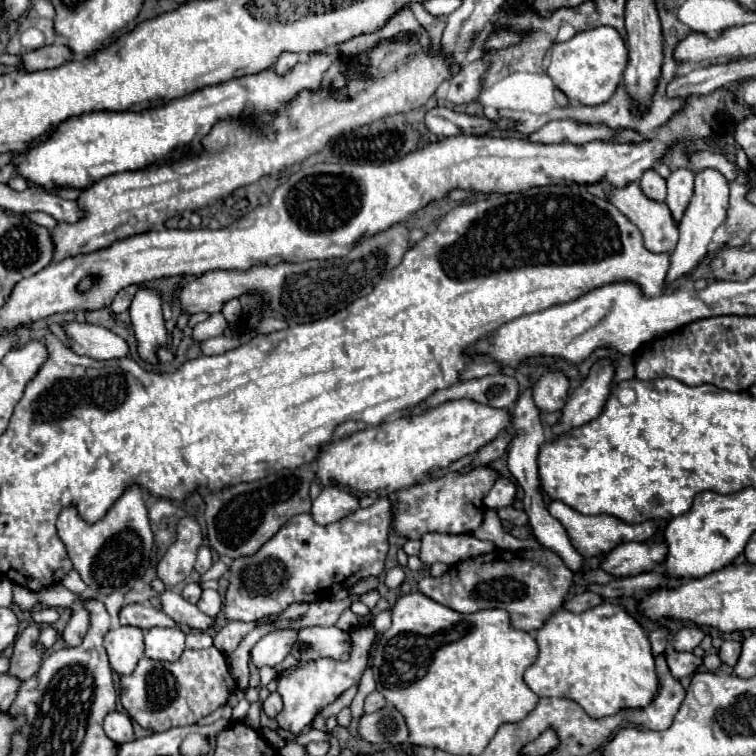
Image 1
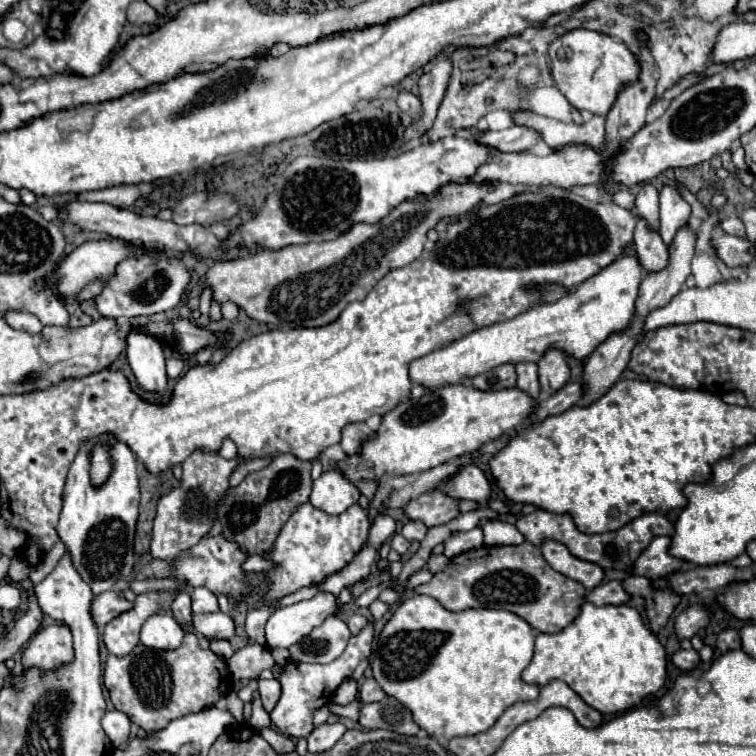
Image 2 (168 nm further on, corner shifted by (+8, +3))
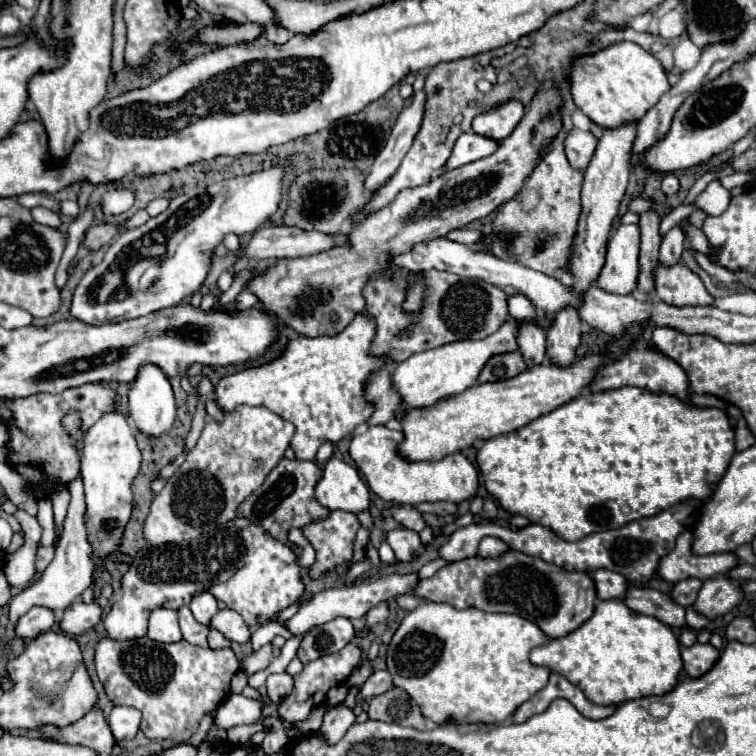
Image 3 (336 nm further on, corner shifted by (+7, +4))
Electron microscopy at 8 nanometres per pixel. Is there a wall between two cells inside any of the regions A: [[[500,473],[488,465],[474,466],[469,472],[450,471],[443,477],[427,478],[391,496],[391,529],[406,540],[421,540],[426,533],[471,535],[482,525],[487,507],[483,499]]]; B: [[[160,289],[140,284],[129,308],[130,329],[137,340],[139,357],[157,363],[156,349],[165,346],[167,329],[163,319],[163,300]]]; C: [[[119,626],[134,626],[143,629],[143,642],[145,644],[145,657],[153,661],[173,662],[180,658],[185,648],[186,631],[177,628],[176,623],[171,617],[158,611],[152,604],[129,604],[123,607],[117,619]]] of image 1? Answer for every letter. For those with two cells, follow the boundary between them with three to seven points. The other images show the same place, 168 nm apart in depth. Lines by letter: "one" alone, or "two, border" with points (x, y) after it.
A: one
B: one
C: two, border (177, 628), (154, 626), (144, 631)

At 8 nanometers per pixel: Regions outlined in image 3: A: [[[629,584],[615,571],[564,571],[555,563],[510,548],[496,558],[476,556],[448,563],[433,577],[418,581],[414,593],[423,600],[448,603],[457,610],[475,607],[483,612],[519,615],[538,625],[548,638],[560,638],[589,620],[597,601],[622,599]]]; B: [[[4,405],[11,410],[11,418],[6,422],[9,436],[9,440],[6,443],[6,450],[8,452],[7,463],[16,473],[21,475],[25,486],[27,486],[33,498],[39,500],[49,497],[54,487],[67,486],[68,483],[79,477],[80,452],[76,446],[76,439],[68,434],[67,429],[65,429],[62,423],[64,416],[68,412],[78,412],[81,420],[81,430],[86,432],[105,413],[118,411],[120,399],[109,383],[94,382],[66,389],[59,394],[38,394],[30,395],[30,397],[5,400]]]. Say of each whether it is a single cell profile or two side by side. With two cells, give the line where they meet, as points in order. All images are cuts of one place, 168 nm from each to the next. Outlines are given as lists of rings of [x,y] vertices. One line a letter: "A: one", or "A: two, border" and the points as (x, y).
A: two, border (588, 573), (593, 581), (597, 600)
B: one

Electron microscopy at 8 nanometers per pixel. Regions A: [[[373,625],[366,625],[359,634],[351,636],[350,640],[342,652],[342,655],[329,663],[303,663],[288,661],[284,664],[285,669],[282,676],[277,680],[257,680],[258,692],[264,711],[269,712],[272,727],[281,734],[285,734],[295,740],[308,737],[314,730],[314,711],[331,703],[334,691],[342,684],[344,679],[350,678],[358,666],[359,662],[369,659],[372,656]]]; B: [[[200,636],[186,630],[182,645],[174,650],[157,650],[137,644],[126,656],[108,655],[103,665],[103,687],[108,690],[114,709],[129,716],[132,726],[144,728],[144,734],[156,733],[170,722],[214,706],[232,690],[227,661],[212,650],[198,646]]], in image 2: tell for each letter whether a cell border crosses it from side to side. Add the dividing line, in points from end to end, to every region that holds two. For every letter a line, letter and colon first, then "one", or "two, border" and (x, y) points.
A: two, border (279, 680), (281, 693), (269, 713)
B: one

